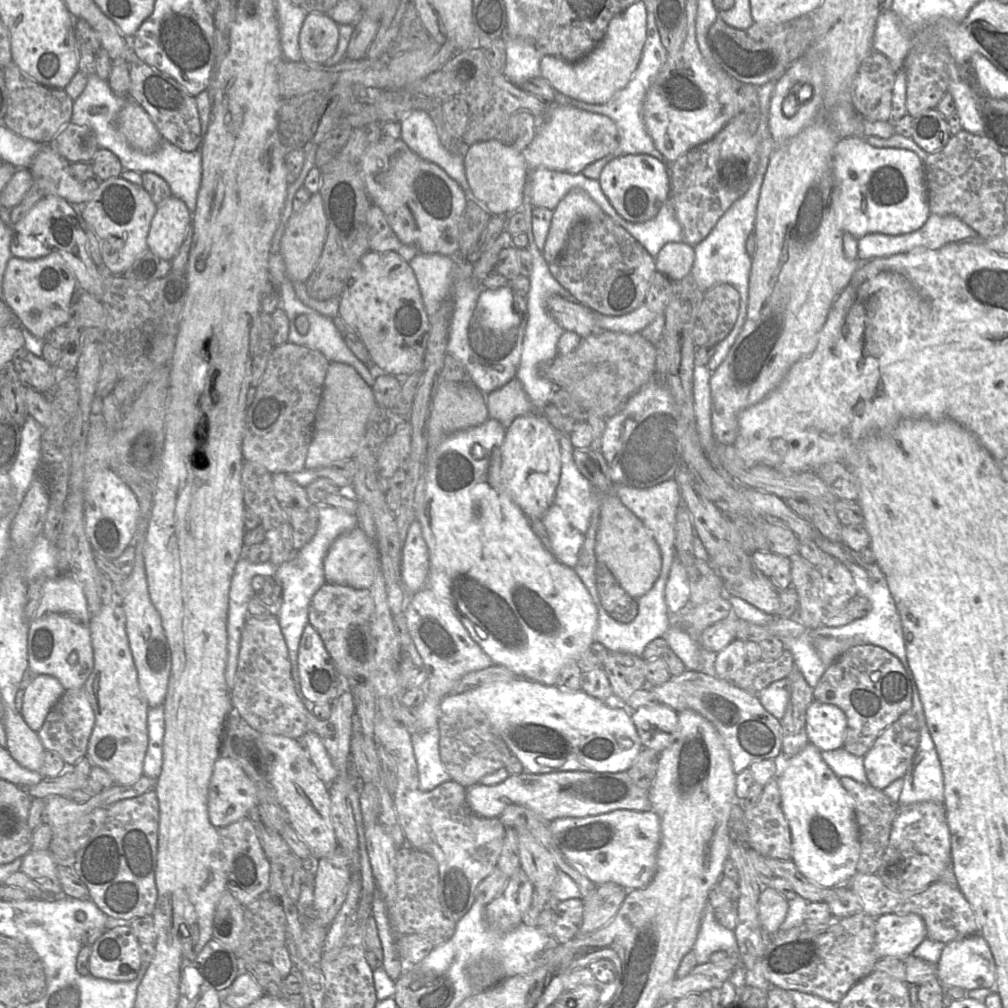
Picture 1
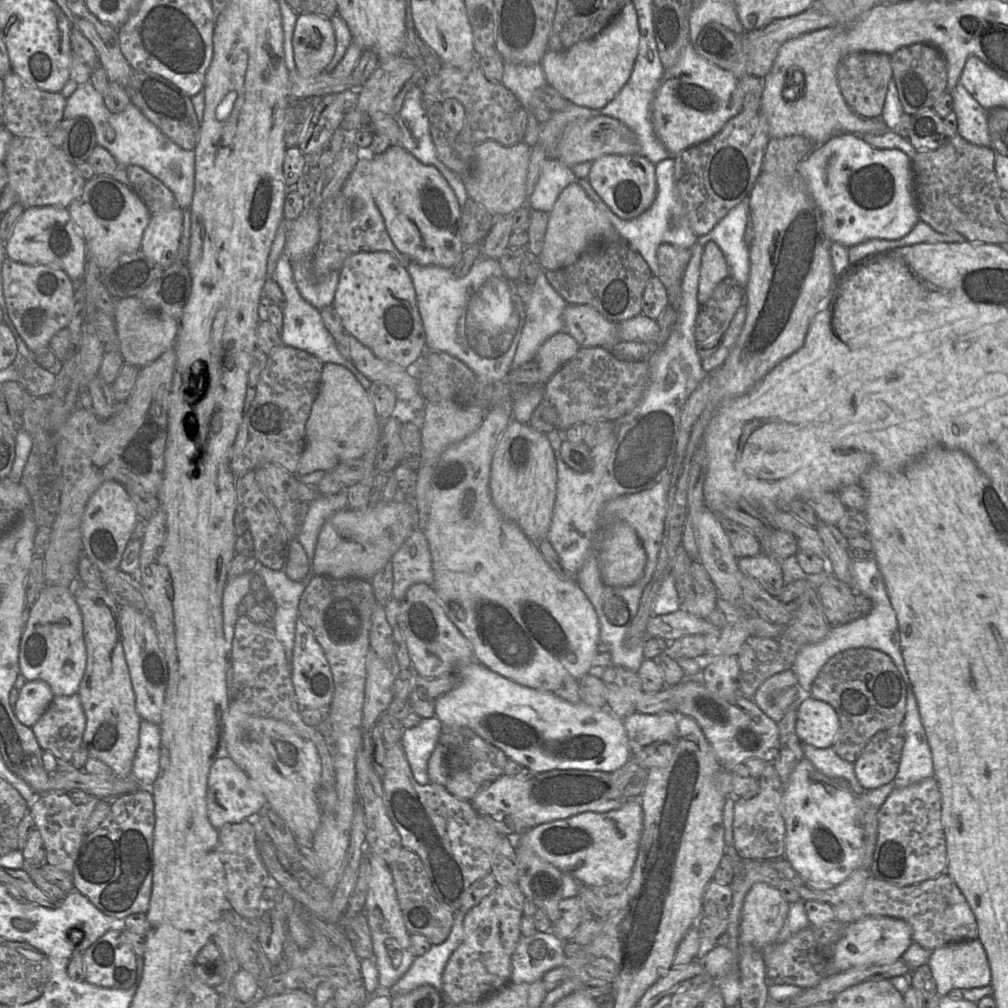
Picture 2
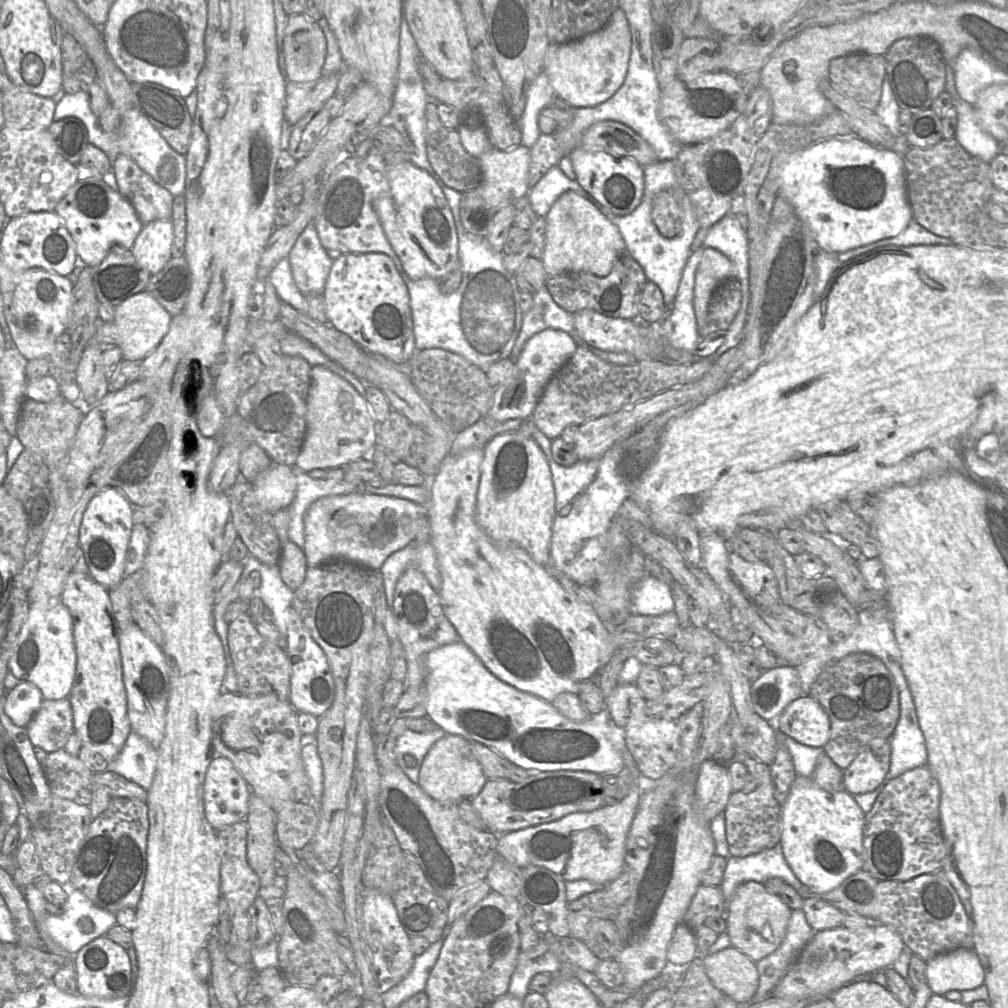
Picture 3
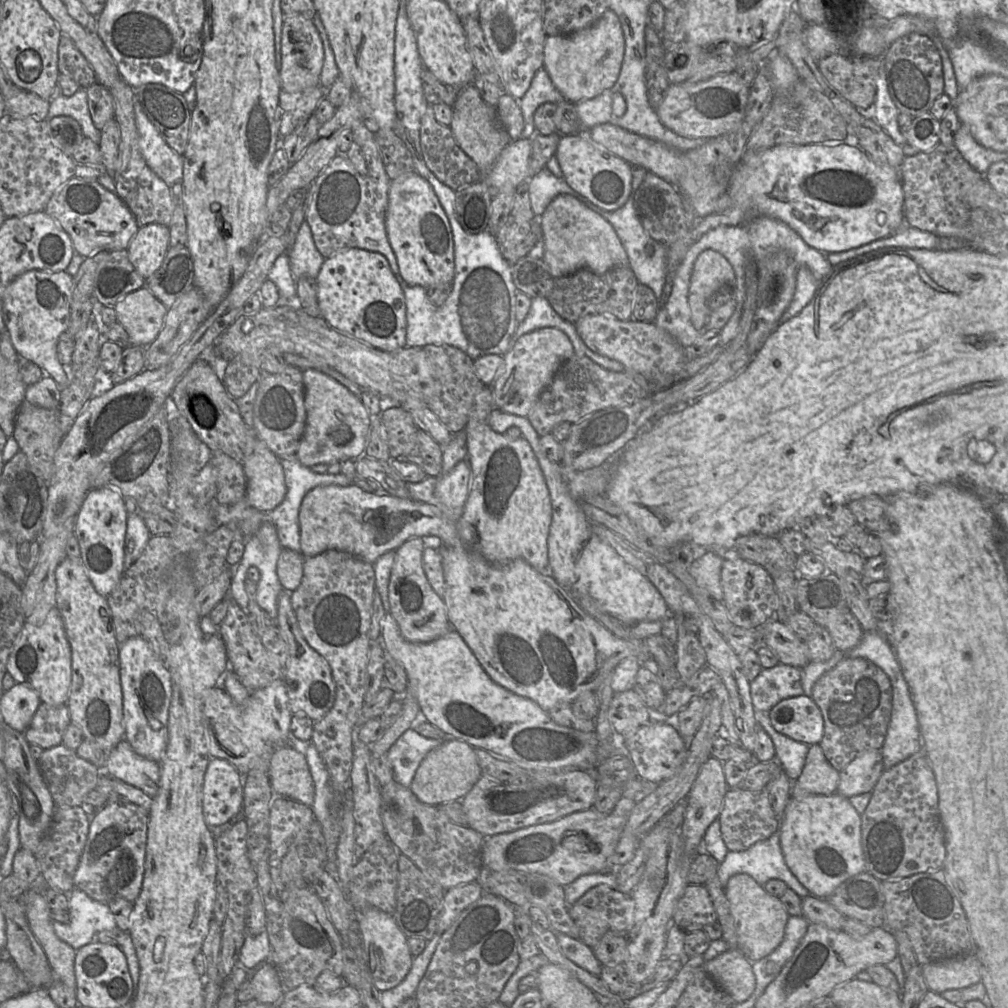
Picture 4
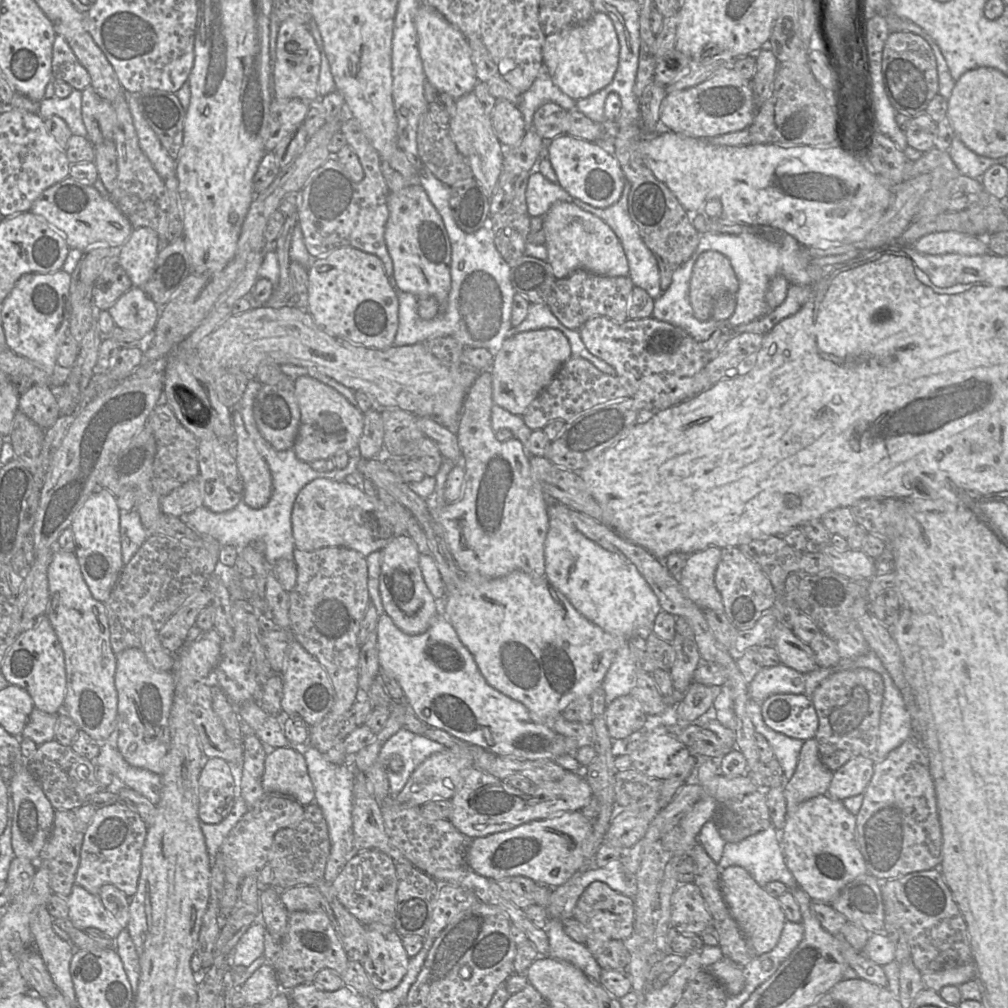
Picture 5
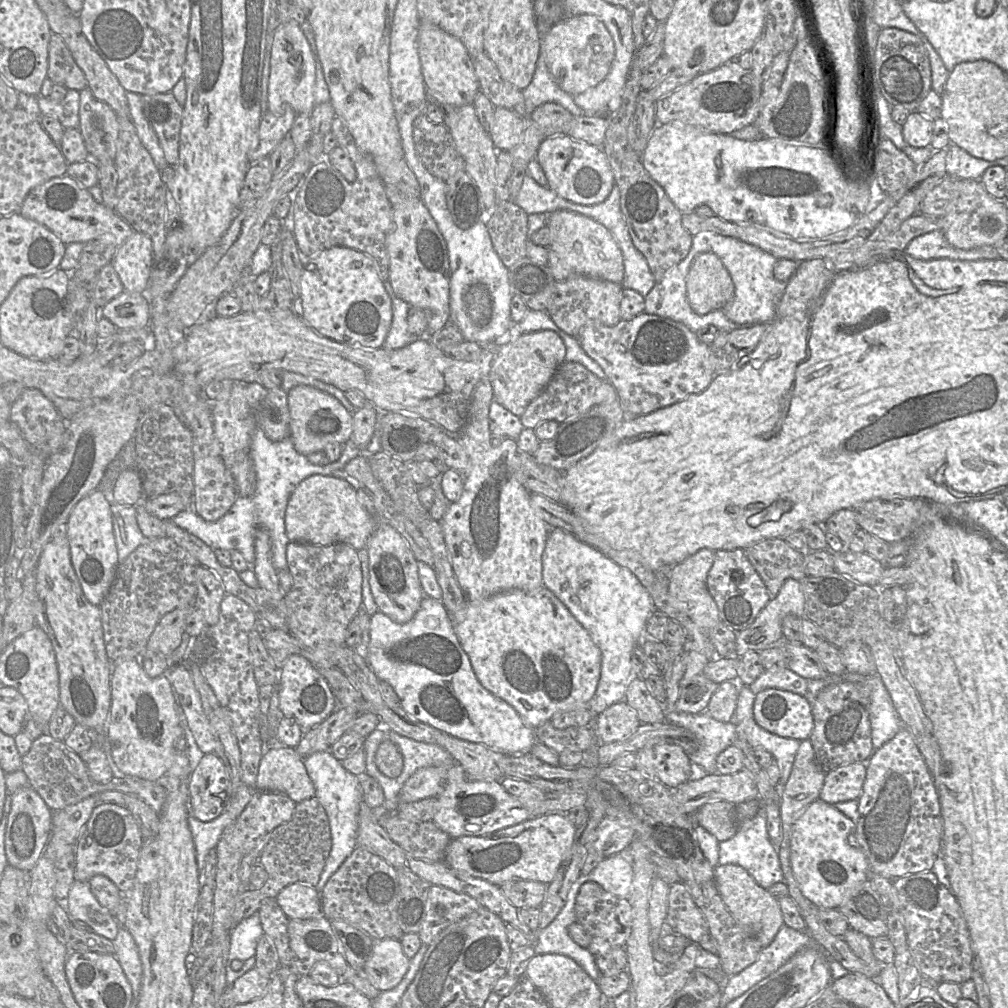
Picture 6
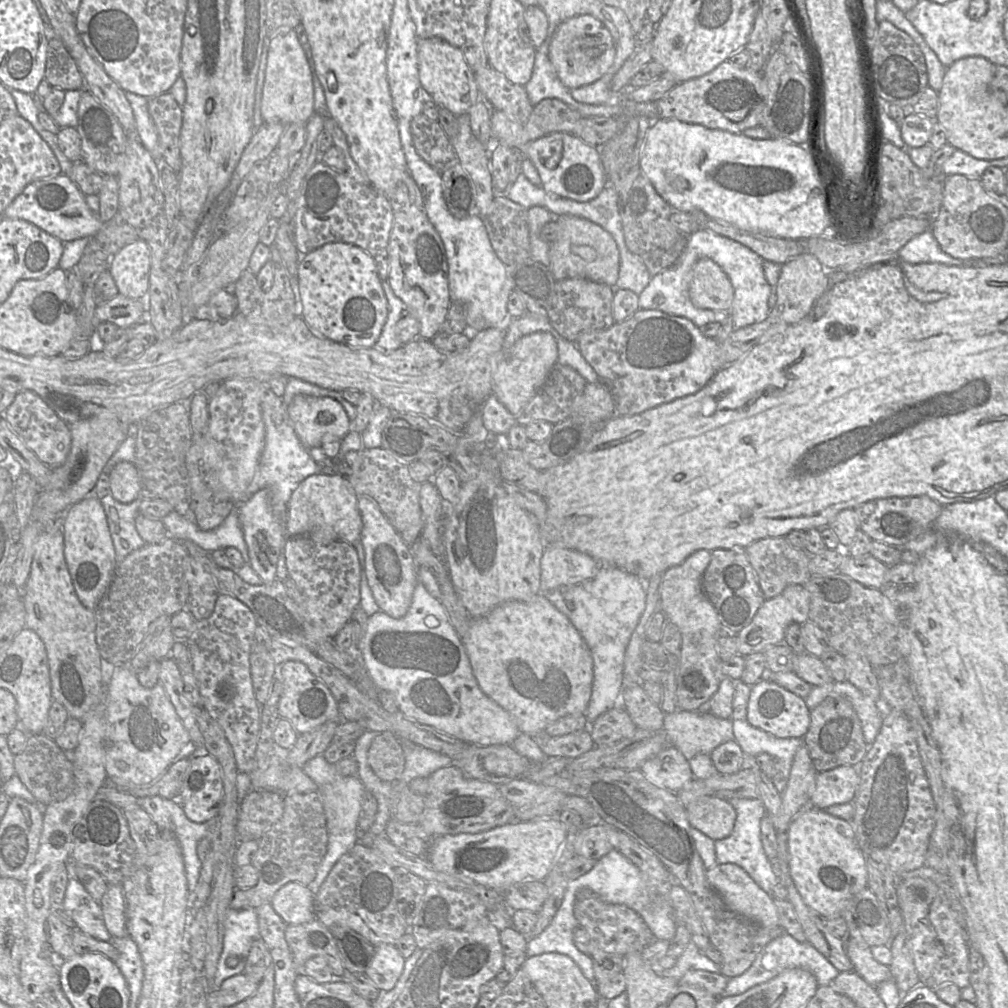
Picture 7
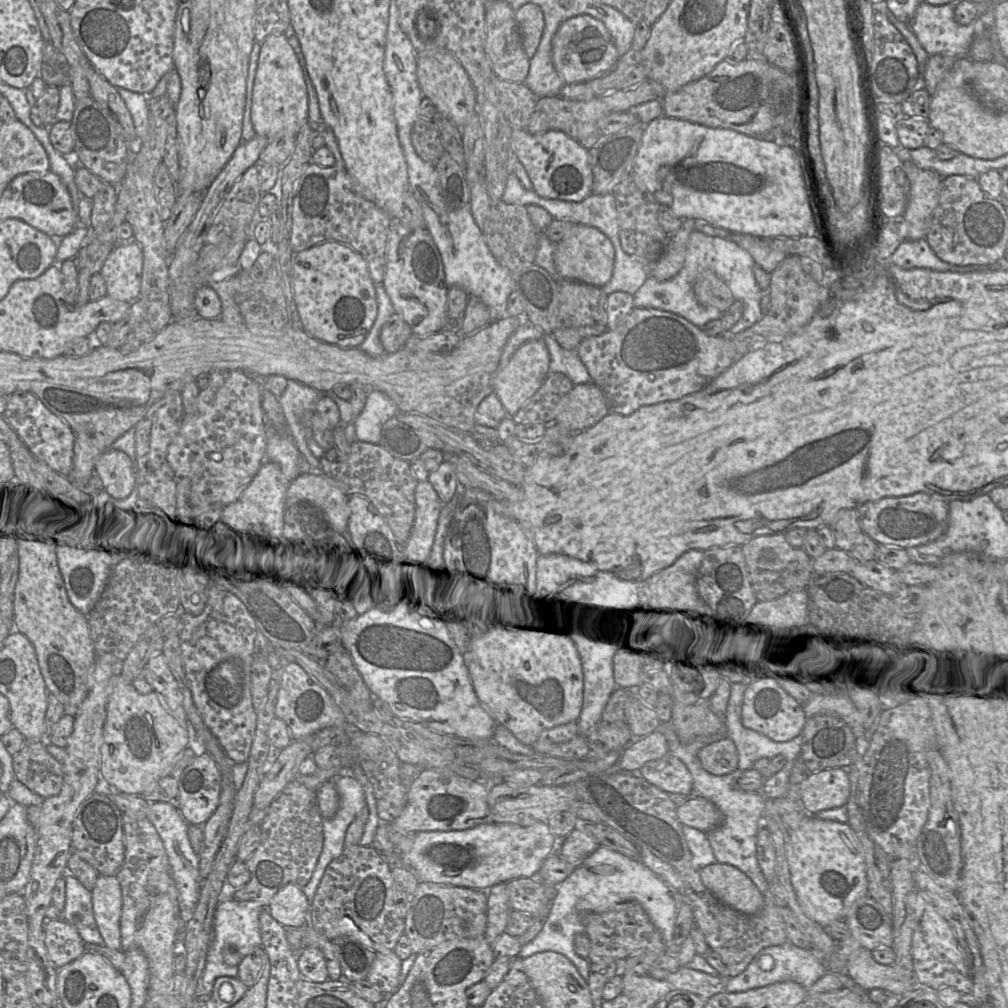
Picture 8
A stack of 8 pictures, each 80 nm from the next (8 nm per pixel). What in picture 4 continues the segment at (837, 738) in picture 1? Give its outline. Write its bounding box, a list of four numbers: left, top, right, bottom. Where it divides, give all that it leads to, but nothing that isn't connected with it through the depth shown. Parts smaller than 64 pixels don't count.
[768,694,824,745]

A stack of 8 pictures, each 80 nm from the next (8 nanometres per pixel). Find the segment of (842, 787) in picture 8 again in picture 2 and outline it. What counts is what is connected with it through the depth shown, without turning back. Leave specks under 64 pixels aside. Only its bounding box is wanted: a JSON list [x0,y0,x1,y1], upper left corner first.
[854,724,905,790]

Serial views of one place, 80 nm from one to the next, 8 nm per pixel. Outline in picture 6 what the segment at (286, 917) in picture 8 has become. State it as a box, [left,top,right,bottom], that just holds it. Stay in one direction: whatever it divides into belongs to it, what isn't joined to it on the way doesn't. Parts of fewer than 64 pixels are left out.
[276,882,321,919]

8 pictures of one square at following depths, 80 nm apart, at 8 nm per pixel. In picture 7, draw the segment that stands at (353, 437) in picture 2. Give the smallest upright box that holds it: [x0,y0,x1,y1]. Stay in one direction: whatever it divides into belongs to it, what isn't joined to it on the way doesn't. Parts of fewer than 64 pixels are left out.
[287,395,351,450]

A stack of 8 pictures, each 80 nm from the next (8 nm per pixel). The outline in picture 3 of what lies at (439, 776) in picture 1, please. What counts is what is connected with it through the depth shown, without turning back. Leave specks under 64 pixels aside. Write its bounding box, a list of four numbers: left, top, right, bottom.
[394,727,447,783]

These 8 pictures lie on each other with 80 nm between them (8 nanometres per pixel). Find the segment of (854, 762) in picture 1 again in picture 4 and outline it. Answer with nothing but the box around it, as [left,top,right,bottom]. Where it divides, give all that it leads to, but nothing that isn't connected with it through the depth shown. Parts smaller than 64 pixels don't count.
[755,710,811,781]

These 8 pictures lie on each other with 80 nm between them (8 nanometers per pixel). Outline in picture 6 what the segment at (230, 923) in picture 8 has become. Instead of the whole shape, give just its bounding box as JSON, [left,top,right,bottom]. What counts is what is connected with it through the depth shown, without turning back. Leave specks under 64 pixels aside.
[226,912,264,985]

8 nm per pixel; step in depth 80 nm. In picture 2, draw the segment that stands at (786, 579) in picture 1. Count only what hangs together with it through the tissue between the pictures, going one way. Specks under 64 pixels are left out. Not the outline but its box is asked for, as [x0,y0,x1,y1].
[738,552,783,597]

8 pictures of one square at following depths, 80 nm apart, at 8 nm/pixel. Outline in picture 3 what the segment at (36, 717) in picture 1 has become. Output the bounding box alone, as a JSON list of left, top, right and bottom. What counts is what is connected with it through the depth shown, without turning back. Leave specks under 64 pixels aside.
[4,682,43,727]

